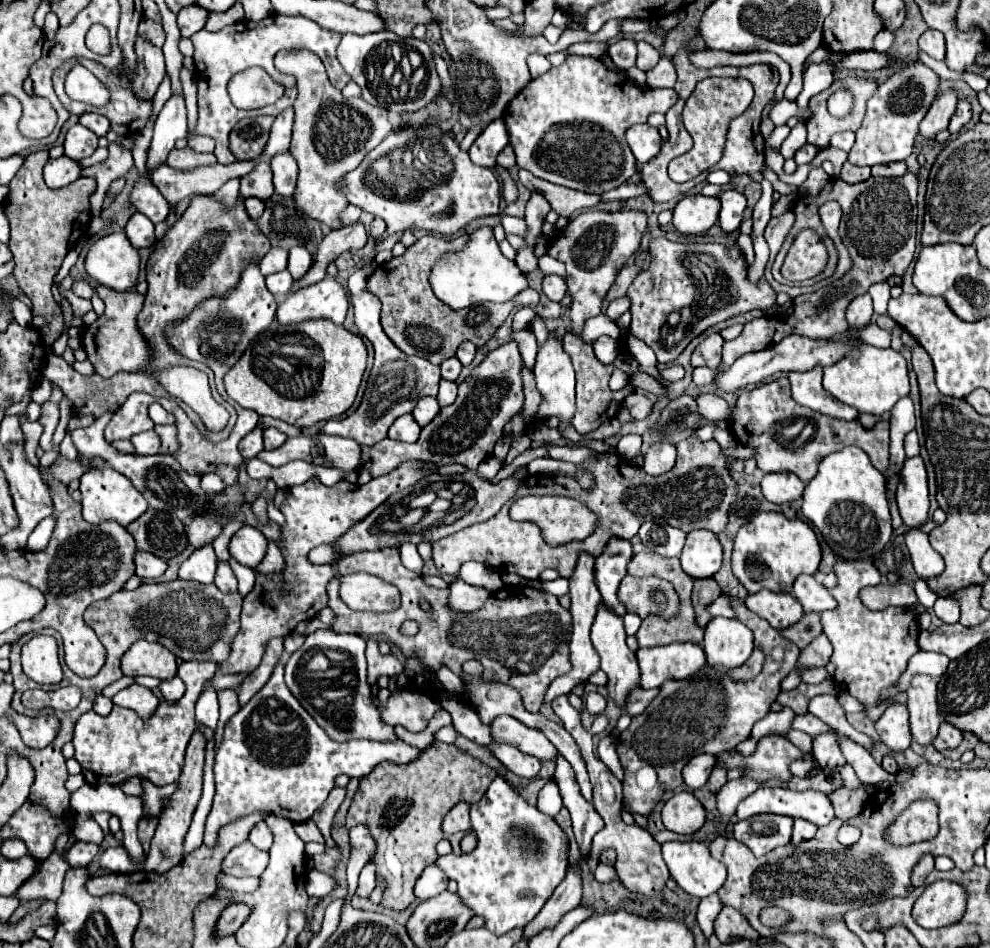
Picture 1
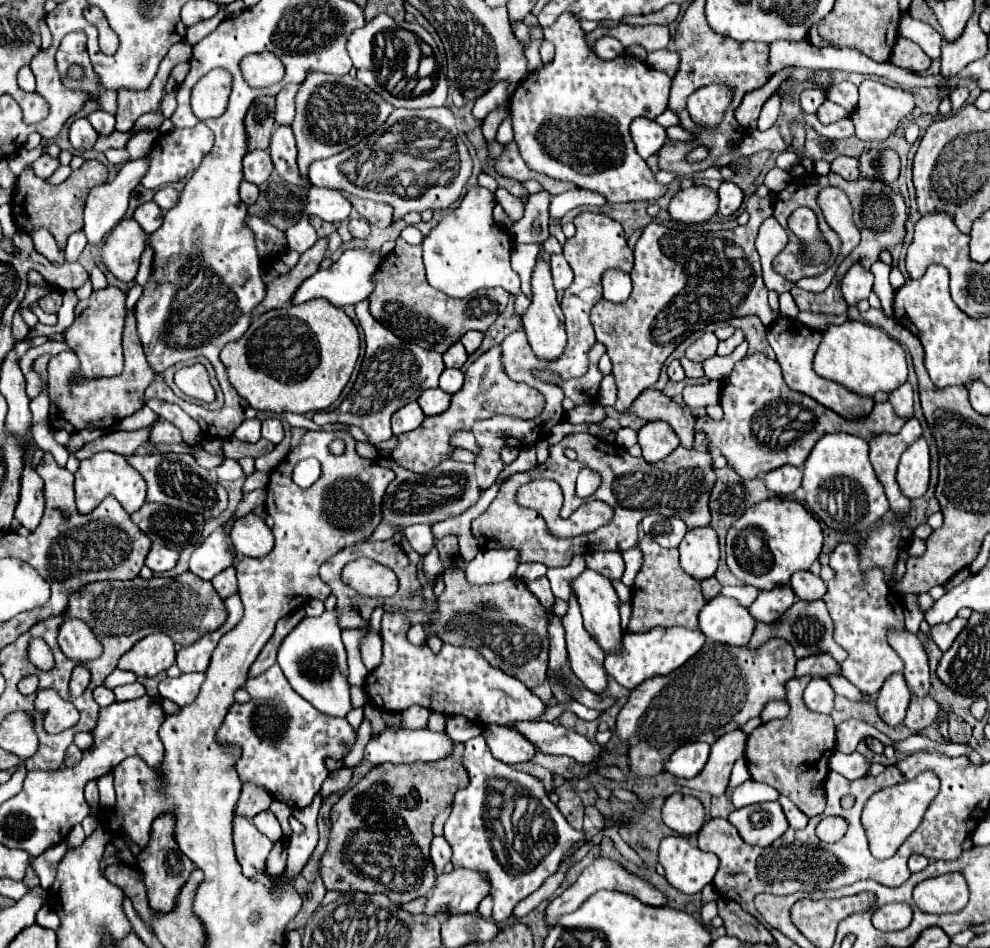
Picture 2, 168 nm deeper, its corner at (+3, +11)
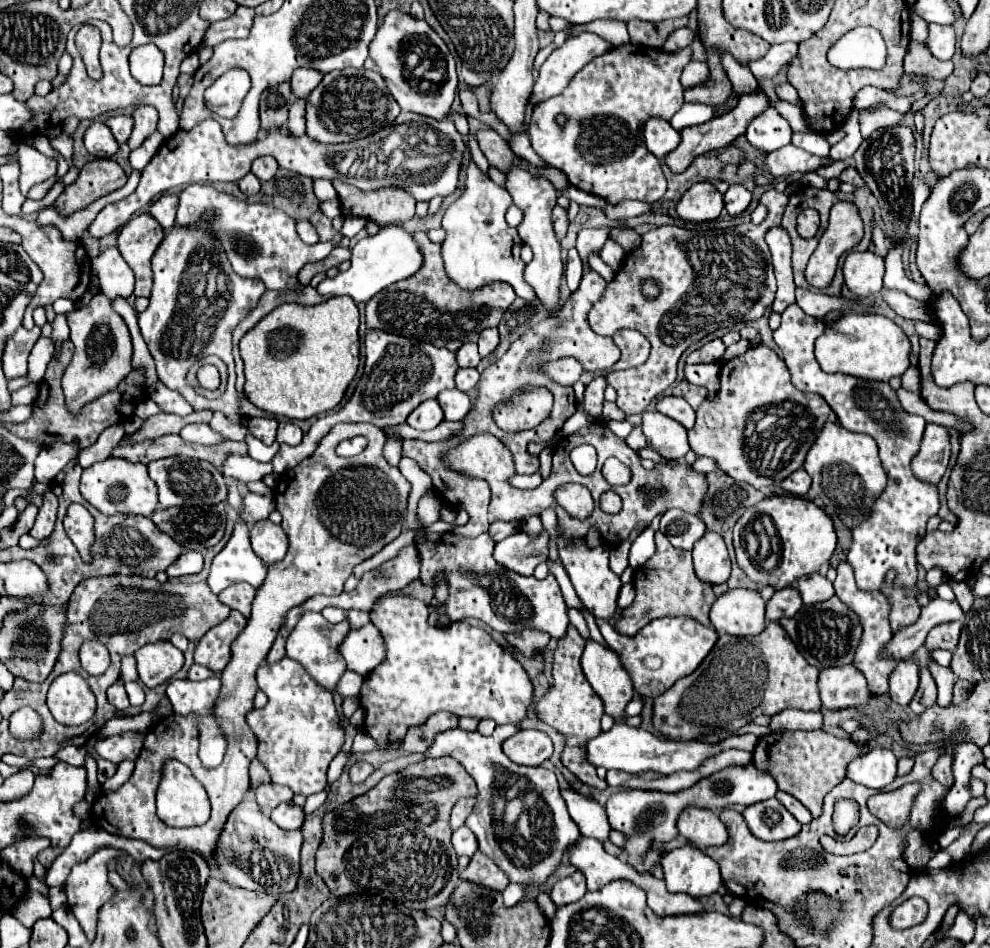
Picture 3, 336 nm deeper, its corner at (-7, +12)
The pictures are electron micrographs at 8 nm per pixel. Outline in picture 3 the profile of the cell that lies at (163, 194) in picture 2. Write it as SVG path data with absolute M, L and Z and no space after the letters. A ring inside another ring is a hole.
M192 184L178 194L178 226L188 226L202 216L204 210L216 212L214 234L220 238L220 244L226 248L230 262L236 274L246 278L262 278L266 288L284 290L296 288L298 270L308 264L326 258L334 250L334 242L318 242L316 246L308 246L296 234L296 222L286 216L282 210L268 204L248 204L242 198L218 192L210 186Z

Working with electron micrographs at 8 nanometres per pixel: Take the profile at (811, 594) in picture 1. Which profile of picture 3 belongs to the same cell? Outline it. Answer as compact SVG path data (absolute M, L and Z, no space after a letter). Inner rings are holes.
M810 574L802 576L798 580L798 592L802 594L804 604L814 604L814 602L824 602L834 596L832 582L826 576L820 574Z

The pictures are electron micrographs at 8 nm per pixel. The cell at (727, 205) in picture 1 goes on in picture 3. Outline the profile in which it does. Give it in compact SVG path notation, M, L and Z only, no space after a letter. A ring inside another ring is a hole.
M732 184L732 186L726 190L726 194L724 194L726 210L728 210L728 214L732 214L732 216L742 214L742 212L748 208L750 200L752 200L752 194L750 194L750 190L746 190L742 184Z

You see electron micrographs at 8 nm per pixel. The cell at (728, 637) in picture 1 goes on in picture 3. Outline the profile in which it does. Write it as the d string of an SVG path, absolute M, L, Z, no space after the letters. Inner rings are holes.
M728 590L712 604L710 620L716 632L726 632L732 636L756 636L766 628L764 606L766 602L756 590Z

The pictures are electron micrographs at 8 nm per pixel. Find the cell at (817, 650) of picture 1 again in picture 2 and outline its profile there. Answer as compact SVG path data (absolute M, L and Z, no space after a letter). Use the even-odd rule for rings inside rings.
M812 655L808 659L800 659L796 665L796 677L812 677L826 679L828 675L840 675L840 665L830 655Z

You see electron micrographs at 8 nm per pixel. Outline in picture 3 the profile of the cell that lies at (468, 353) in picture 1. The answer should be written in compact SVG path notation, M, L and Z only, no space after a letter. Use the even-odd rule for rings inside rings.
M486 328L482 330L480 338L478 338L478 346L480 346L480 356L488 356L496 346L498 346L498 328Z

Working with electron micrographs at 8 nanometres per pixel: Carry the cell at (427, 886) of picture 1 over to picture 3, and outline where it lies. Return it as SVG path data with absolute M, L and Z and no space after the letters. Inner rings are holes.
M466 826L458 828L452 834L452 848L456 850L458 856L468 856L468 858L472 858L472 854L478 850L476 842L474 842L474 834L470 834L470 830L466 830Z

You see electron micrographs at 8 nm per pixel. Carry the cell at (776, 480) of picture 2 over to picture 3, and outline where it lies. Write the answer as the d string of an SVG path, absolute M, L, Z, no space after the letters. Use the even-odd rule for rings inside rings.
M796 470L782 480L782 488L792 494L770 496L746 510L734 526L734 550L738 566L748 578L762 586L782 590L792 586L798 578L818 572L830 560L836 548L836 530L832 520L806 496L810 490L810 476L806 470Z

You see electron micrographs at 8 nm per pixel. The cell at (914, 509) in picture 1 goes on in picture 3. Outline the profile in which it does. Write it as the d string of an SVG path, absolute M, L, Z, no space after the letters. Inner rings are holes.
M928 424L918 454L912 458L912 472L926 484L938 484L950 460L950 440L944 426Z

